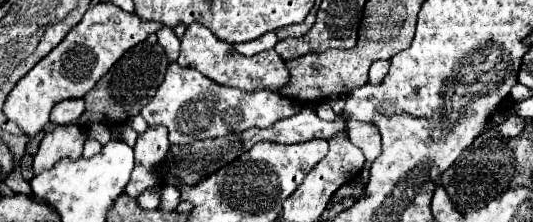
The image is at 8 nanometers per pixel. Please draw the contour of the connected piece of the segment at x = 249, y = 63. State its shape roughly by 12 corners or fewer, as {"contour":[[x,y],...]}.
{"contour":[[207,27],[181,39],[181,67],[219,85],[279,91],[289,83],[273,51],[241,57]]}

